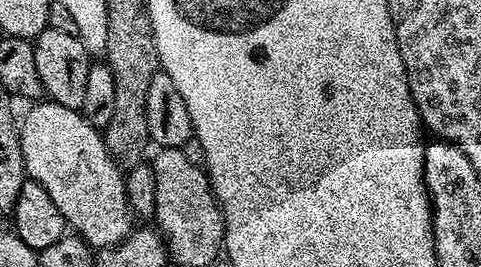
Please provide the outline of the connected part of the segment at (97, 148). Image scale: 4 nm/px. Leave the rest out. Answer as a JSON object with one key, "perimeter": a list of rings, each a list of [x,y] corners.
{"perimeter":[[[44,99],[33,104],[28,118],[20,125],[22,159],[26,159],[26,174],[31,180],[46,187],[46,195],[54,199],[54,207],[62,211],[65,222],[72,225],[77,234],[88,242],[93,250],[111,249],[127,241],[133,232],[134,214],[128,207],[128,195],[124,190],[125,174],[116,160],[108,153],[101,130],[92,126],[79,109],[59,105],[54,100]]]}

